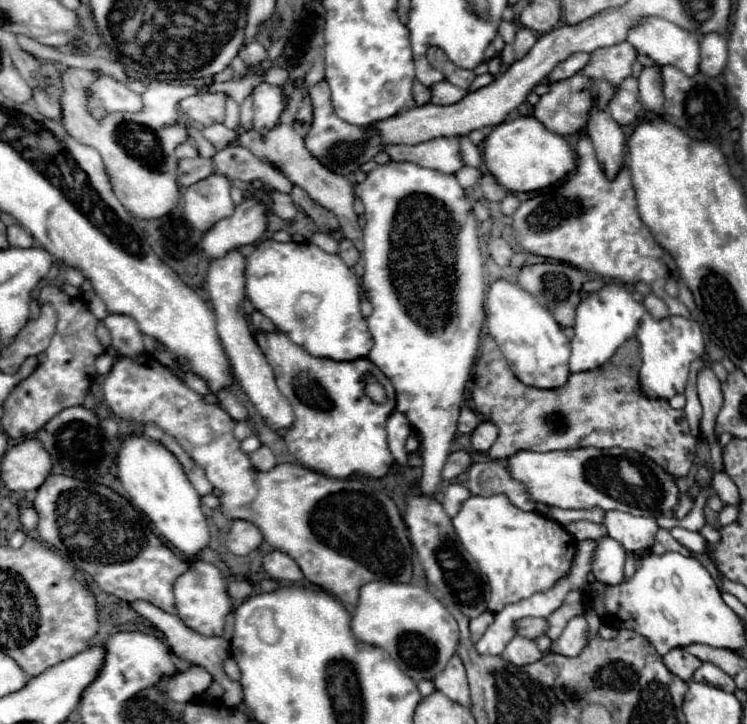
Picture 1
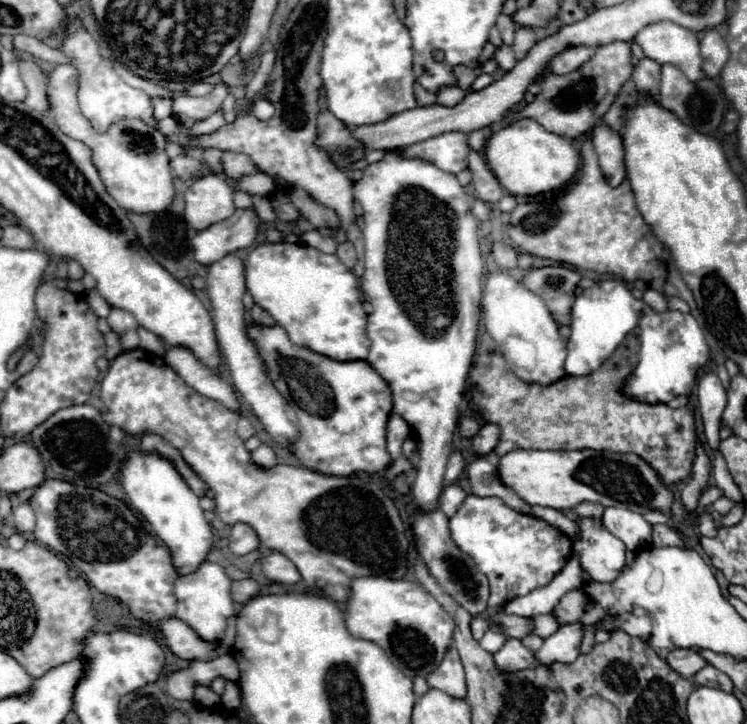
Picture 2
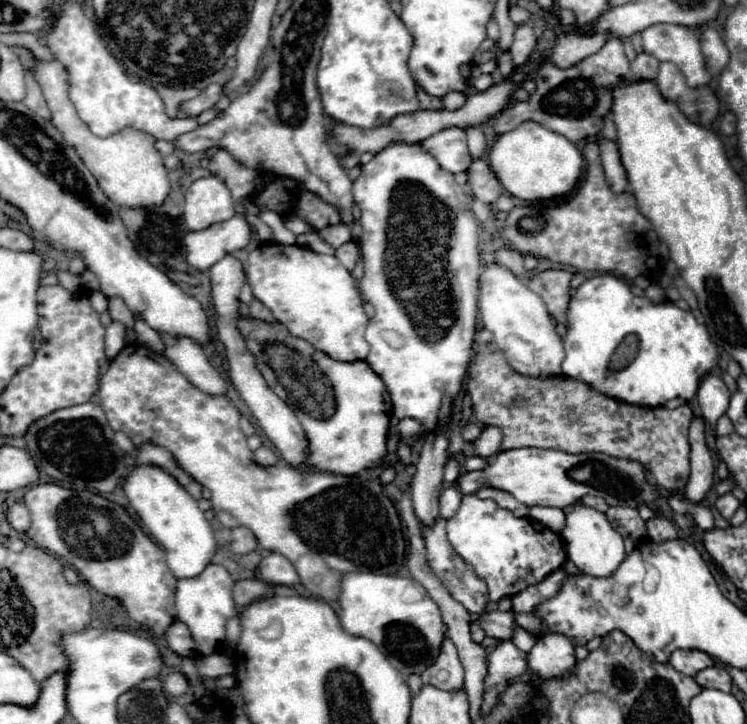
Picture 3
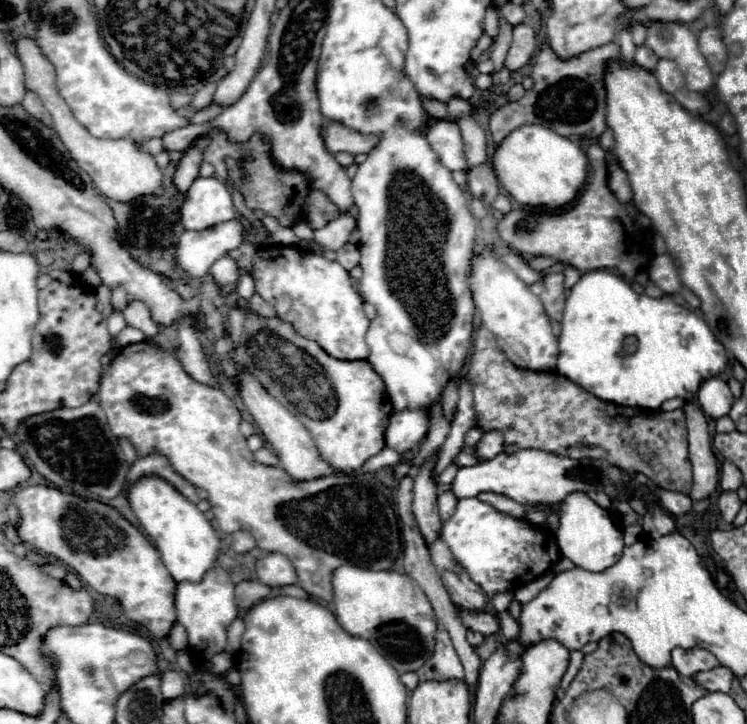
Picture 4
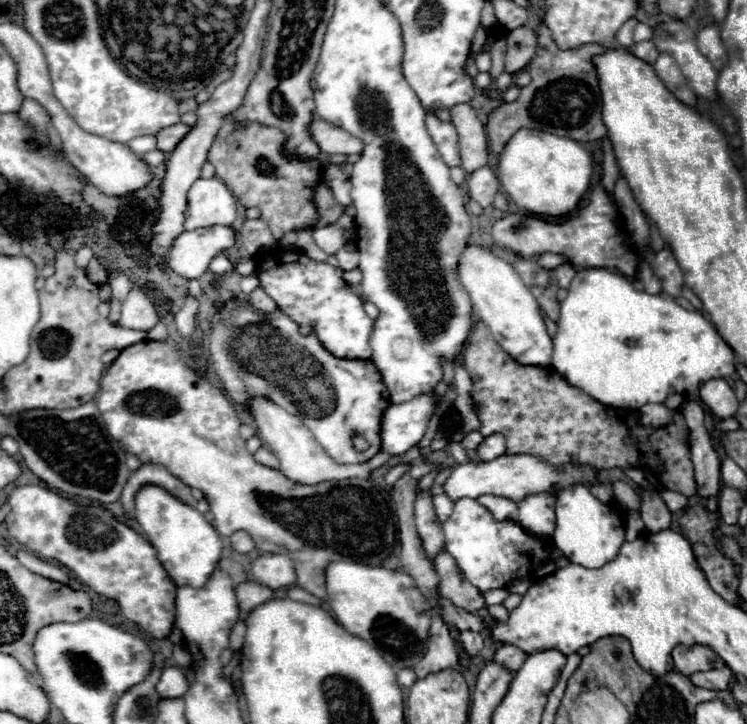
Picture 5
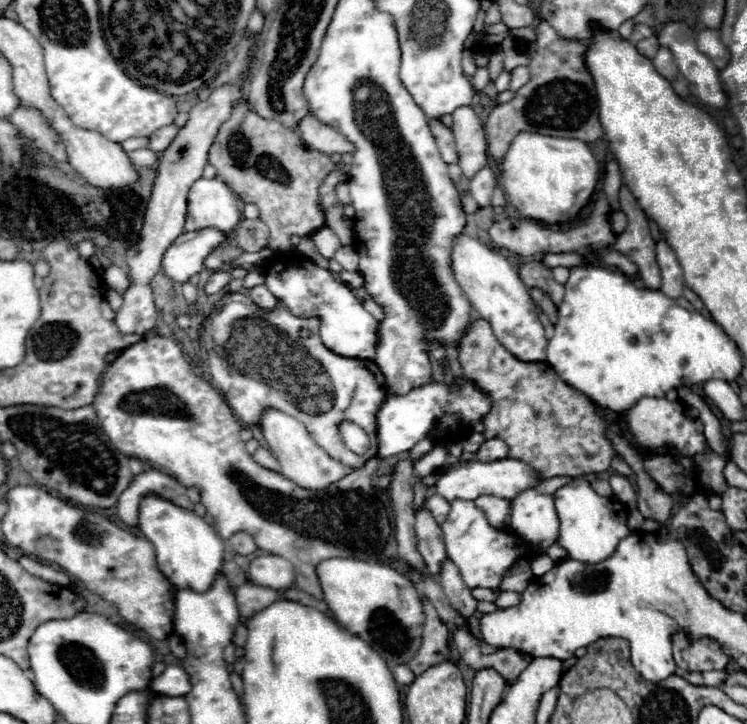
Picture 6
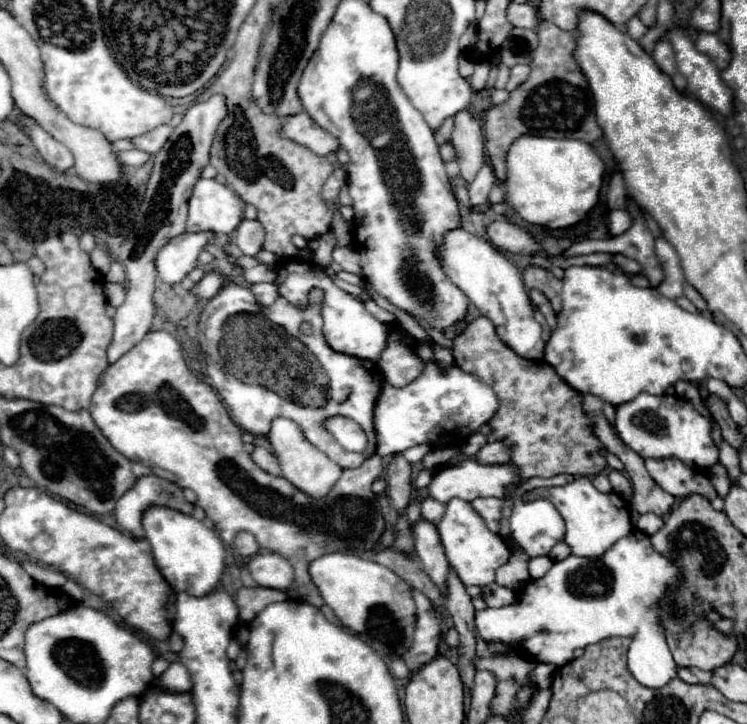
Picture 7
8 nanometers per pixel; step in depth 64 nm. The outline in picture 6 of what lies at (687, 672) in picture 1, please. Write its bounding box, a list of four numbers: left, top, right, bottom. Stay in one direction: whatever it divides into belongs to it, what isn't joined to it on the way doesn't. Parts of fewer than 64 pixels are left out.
[674,638,728,672]

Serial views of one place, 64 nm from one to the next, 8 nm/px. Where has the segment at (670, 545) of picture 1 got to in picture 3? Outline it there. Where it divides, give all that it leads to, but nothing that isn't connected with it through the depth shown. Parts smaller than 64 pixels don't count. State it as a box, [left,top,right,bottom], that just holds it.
[646,518,678,542]

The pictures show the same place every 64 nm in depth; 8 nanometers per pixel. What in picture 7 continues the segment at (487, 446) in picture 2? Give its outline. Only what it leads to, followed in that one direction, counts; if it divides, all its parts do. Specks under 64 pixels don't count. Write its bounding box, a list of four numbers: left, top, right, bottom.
[476,442,510,464]

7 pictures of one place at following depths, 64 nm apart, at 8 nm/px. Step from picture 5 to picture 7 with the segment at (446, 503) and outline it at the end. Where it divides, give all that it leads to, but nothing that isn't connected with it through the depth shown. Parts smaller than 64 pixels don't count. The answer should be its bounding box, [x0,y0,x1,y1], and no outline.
[422,498,446,524]

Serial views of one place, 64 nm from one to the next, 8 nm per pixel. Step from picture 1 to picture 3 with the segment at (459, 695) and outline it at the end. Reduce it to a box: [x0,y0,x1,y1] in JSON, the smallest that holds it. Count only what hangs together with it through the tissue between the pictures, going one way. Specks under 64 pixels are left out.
[422,638,464,692]

